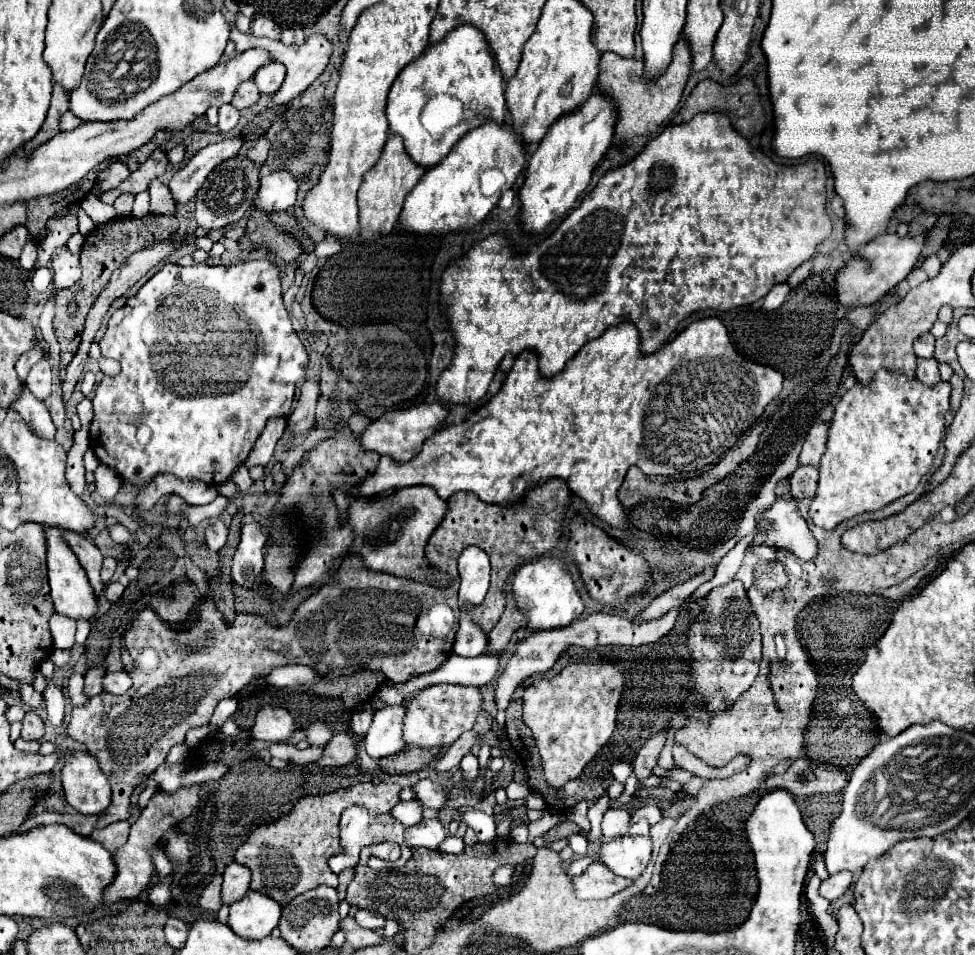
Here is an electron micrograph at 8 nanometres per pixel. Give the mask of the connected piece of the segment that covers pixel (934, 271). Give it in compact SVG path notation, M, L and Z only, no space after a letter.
M931 255L924 261L922 269L928 273L929 278L934 278L934 275L937 275L942 267L942 263L936 255Z

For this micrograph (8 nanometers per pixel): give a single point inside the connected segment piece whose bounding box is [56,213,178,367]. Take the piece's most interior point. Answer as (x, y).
(108, 245)

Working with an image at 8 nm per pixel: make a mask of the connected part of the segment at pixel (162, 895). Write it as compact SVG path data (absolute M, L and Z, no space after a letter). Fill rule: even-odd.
M170 877L162 883L156 883L150 887L150 903L154 907L166 907L168 903L172 901L172 895L170 895Z

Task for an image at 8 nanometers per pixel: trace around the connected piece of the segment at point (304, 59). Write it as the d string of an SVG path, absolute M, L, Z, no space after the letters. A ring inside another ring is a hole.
M310 35L304 45L284 45L280 41L268 41L270 55L288 67L286 79L276 95L274 105L284 105L306 91L326 69L332 55L332 43L326 35Z

